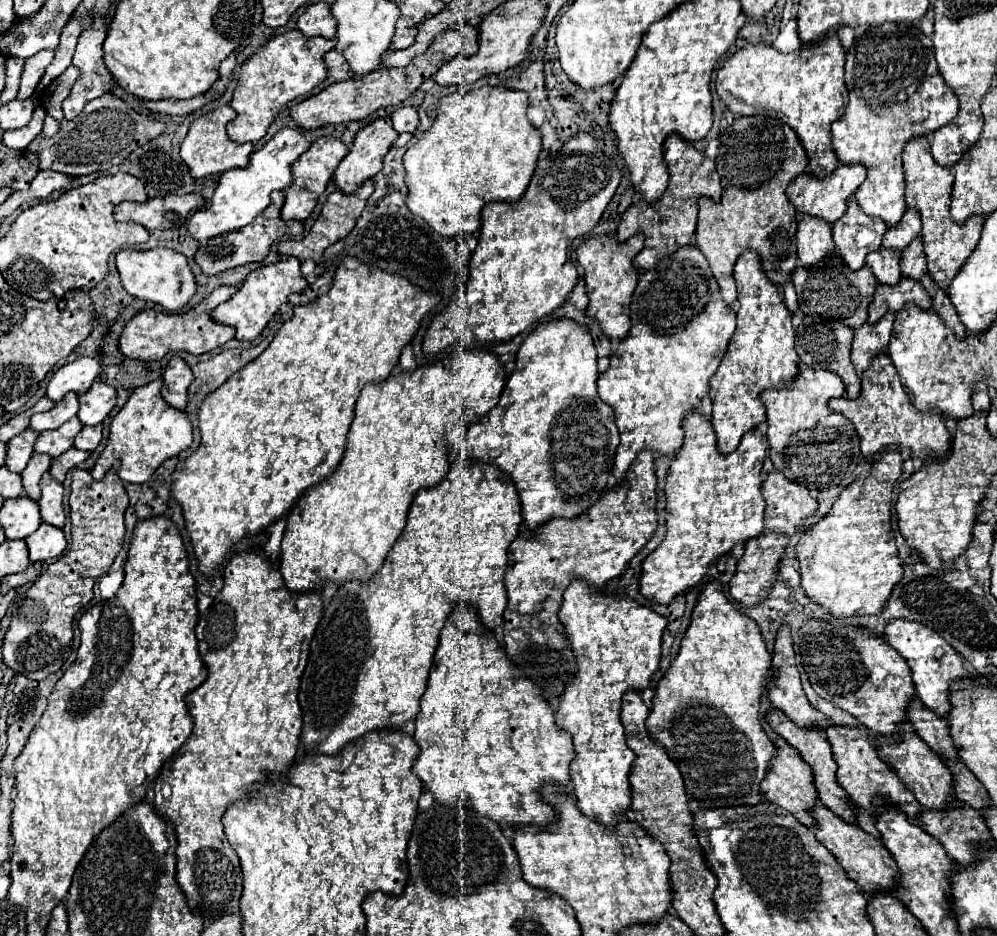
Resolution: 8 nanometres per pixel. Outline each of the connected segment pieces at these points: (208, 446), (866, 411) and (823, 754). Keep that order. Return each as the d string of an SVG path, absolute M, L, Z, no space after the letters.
M346 256L346 258L342 258L342 262L340 262L340 266L338 266L338 270L334 274L334 284L330 286L330 290L324 296L316 298L314 302L310 302L306 306L296 306L294 312L292 312L294 316L280 326L280 330L276 332L276 336L270 342L270 346L258 358L254 358L254 362L250 362L242 370L234 372L214 392L206 394L206 398L202 400L200 412L198 412L202 442L200 442L198 450L194 450L184 462L180 462L176 466L176 470L174 470L174 484L172 484L174 486L172 488L172 496L180 502L180 506L184 510L186 530L188 530L188 536L192 540L194 552L198 556L200 572L204 572L206 576L220 574L220 566L226 562L228 552L232 550L232 546L236 542L240 542L248 534L258 534L260 530L266 530L272 522L276 522L278 518L286 516L290 512L290 508L298 502L302 492L306 492L310 486L322 482L330 472L336 470L336 466L340 464L342 454L344 454L346 434L348 434L350 422L354 418L354 404L356 404L356 400L360 396L360 390L368 382L382 382L382 380L386 380L390 376L392 368L398 364L402 348L412 340L412 336L416 334L424 314L430 312L430 308L434 308L440 302L440 298L442 298L440 294L434 294L432 290L422 290L420 286L414 286L408 278L402 278L400 274L390 274L386 270L378 270L374 266L366 266L364 262L360 262L354 256Z
M886 352L878 354L878 358L874 358L874 362L870 362L868 370L862 374L860 396L854 400L846 396L836 400L832 398L830 408L834 412L844 414L854 424L866 460L872 460L876 454L884 452L886 448L896 448L896 446L900 448L908 446L912 456L922 456L922 462L930 458L944 458L950 450L952 436L944 424L944 418L938 418L934 410L920 412L918 408L914 408Z
M772 708L766 712L766 722L770 724L770 728L774 732L778 732L790 746L794 746L800 754L800 758L804 762L808 762L808 766L812 768L812 774L814 774L814 786L816 786L816 792L818 792L818 798L820 802L832 810L836 816L840 816L844 822L850 822L850 824L856 824L856 818L854 818L854 812L852 812L852 806L850 802L844 802L840 804L840 800L850 800L846 790L842 790L842 786L836 782L836 762L834 762L834 756L832 756L832 750L830 750L830 742L826 738L826 732L818 730L818 728L800 728L796 726L782 710L778 708Z

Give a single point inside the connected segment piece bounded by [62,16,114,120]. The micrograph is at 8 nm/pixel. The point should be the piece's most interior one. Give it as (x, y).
(94, 80)

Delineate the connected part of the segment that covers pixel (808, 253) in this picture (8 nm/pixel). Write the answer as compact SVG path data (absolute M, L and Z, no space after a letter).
M798 214L796 244L800 262L814 264L834 252L832 226L828 222L822 222L820 218L802 218L802 214Z

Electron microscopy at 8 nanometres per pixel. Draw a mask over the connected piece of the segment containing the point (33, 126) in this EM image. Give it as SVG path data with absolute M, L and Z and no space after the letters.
M38 106L38 108L34 110L34 114L32 114L32 120L30 120L24 128L4 132L2 142L4 142L8 148L12 148L12 150L24 150L24 148L42 132L44 118L46 118L46 110L44 110L42 106Z

